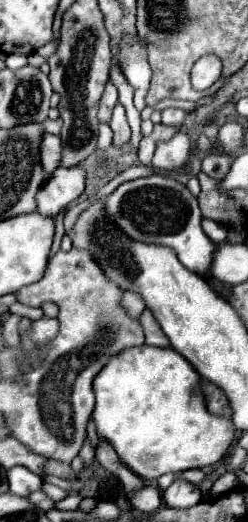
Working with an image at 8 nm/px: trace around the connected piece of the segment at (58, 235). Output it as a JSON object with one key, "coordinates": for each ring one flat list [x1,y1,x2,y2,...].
{"coordinates":[[63,209,59,212,59,214,55,217,55,235,51,247,51,252,50,252,50,259,59,251,61,241,63,236,65,235,65,230,64,230,64,225,63,225,63,220,64,220,64,215,65,215,66,210]]}

